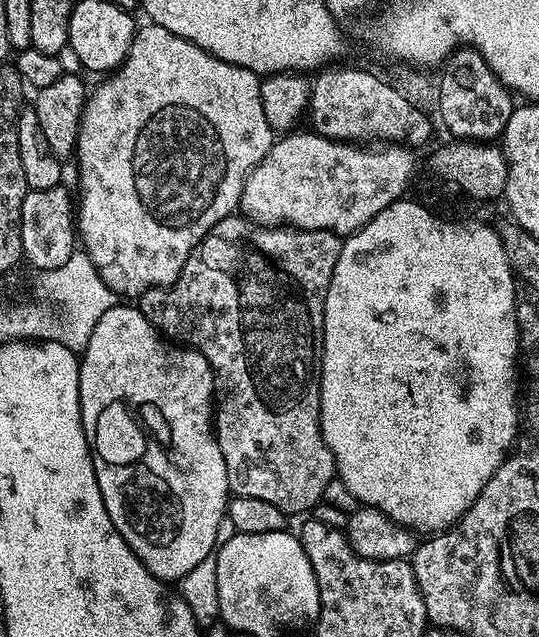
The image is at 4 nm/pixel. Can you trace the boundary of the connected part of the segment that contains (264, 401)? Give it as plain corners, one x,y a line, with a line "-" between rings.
233,214
215,224
198,242
198,246
194,246
175,282
166,288
146,290
138,298
140,313
153,324
161,336
169,341
195,348
204,355
206,362
212,368
214,431
218,446
222,450
222,458
226,462
229,493
232,496
262,498
265,502
278,506
278,510
282,510
285,514
308,512
316,503
319,505
324,499
326,486
330,486
330,482
336,476
334,454
330,446
326,446
320,429
320,355
324,349
324,303
330,278
334,274
338,254
342,254
343,245
344,240
335,232
256,224
243,215

